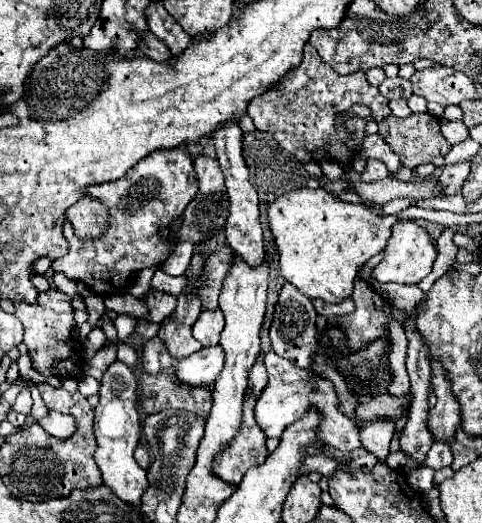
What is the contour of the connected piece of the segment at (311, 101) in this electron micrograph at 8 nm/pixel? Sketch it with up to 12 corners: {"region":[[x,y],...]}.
{"region":[[307,44],[301,64],[249,102],[303,164],[347,167],[367,120],[333,124],[353,104],[391,115],[365,72],[341,76]]}

